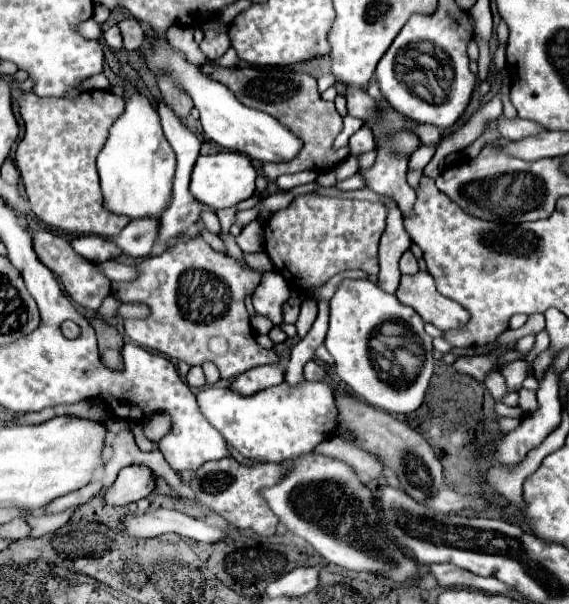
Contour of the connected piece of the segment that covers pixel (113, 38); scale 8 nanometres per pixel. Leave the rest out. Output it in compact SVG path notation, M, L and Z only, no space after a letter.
M117 25L104 31L102 37L104 42L111 47L111 49L115 49L115 51L121 49L121 33Z

